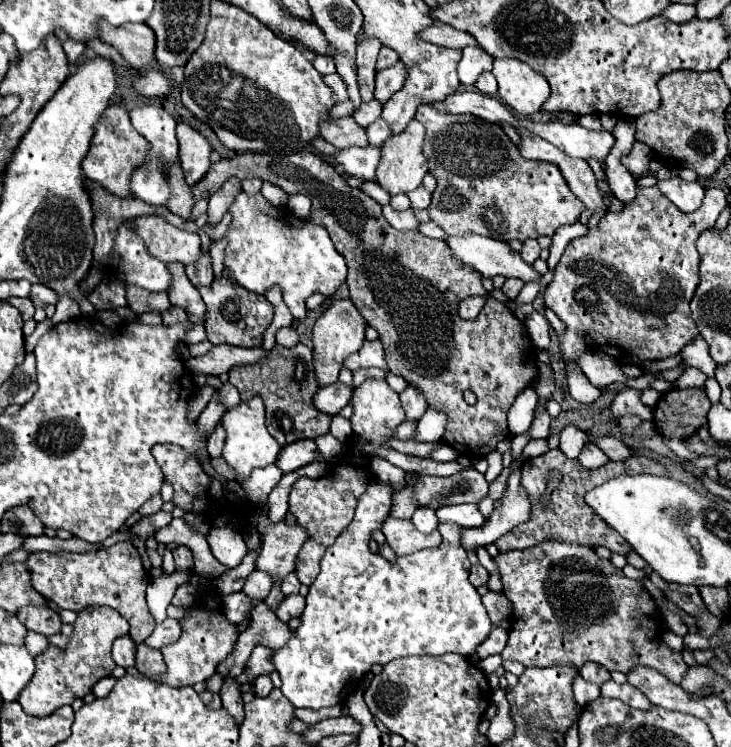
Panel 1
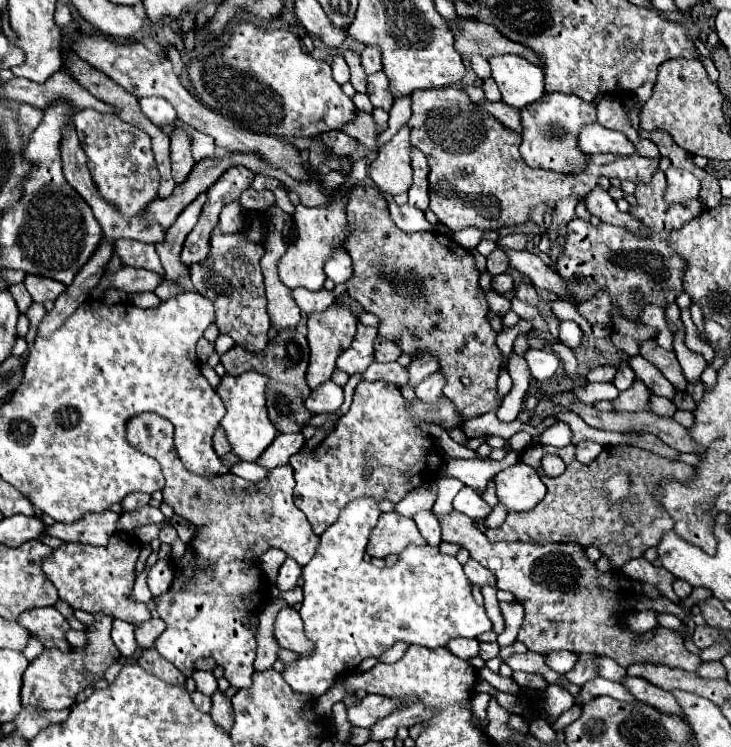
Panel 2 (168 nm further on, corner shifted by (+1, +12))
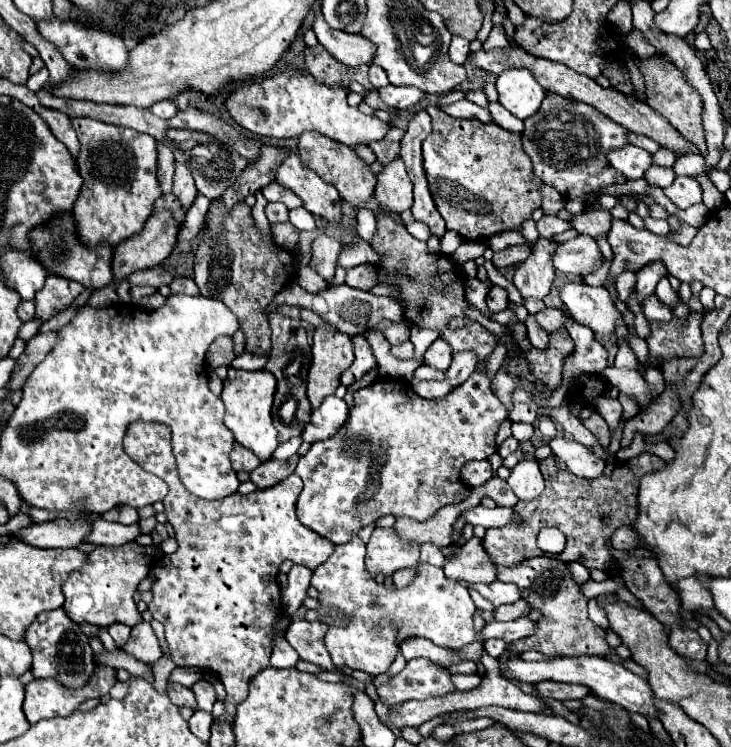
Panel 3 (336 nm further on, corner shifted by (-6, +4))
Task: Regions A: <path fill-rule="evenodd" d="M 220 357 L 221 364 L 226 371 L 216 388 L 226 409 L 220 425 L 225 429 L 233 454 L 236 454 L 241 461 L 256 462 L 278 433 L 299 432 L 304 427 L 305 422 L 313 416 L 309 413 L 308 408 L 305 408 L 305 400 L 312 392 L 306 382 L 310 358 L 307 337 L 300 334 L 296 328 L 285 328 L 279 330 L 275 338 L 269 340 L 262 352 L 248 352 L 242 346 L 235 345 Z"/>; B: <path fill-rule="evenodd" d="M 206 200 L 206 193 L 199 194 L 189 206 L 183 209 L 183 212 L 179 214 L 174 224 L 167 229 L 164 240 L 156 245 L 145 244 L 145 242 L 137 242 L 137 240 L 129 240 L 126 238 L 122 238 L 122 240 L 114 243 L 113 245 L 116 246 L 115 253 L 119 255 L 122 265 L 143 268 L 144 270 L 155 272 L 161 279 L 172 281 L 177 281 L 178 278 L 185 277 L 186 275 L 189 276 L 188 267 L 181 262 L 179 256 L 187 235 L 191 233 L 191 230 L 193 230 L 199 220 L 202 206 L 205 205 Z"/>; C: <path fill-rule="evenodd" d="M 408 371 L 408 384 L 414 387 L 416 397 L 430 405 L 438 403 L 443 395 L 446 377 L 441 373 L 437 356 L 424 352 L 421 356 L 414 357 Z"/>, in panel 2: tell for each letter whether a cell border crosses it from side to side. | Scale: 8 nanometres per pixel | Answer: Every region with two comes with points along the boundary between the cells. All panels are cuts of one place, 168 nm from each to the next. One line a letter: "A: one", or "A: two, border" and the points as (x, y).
A: two, border (226, 374), (238, 375), (253, 370), (267, 377), (267, 417), (278, 432)
B: two, border (155, 245), (156, 254), (164, 270), (164, 278)
C: two, border (439, 370), (427, 375), (414, 387)

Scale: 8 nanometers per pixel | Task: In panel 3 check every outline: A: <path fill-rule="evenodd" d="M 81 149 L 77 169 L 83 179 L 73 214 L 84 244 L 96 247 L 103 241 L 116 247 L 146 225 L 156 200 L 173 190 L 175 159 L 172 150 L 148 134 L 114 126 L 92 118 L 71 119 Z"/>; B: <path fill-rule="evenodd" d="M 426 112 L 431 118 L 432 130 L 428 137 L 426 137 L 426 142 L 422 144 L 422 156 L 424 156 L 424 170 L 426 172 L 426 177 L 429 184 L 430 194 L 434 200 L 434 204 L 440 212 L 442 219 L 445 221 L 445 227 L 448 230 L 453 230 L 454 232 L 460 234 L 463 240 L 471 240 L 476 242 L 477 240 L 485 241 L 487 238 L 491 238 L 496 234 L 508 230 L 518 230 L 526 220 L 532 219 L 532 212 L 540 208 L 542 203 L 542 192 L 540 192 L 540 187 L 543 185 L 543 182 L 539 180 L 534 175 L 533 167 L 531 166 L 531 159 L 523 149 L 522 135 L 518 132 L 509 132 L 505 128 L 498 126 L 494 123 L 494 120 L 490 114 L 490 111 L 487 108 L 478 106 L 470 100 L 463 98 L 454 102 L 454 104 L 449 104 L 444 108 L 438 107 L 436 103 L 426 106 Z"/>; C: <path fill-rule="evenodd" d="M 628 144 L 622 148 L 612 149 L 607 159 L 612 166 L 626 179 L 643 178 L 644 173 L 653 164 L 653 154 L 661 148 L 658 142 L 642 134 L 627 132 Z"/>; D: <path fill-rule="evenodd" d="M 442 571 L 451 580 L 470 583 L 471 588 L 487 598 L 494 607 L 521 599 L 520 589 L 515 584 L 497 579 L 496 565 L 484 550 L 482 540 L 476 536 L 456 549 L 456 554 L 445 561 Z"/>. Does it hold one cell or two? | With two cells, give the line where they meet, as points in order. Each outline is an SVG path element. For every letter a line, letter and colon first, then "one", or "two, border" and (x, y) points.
A: two, border (157, 141), (156, 176), (159, 188), (163, 193)
B: two, border (443, 108), (449, 115), (454, 117), (474, 117), (481, 121), (493, 123)
C: two, border (628, 144), (637, 145), (652, 154)
D: two, border (497, 579), (490, 583), (472, 582), (470, 584)

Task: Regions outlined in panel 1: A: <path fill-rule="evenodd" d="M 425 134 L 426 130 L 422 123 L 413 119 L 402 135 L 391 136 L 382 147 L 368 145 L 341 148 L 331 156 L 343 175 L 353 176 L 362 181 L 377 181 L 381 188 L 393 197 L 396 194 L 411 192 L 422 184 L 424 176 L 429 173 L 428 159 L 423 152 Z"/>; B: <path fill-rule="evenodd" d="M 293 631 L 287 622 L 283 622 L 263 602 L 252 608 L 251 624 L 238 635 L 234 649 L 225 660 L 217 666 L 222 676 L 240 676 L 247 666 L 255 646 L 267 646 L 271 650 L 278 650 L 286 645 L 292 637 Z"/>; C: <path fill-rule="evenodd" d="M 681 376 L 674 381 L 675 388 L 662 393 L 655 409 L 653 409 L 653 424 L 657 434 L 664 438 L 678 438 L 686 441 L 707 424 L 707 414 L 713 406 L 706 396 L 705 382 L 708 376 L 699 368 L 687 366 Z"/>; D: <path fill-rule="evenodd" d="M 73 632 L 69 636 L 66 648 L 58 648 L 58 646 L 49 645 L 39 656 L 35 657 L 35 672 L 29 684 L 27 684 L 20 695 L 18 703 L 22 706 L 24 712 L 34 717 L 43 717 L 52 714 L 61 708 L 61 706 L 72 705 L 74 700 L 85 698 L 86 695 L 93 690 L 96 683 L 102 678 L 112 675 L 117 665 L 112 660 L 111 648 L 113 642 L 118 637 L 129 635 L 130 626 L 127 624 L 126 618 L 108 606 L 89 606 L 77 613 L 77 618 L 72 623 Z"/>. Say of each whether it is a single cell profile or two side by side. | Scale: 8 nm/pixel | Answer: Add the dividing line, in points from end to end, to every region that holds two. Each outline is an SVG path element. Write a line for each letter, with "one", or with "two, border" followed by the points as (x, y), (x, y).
A: two, border (381, 147), (375, 172), (377, 180)
B: one
C: two, border (703, 386), (689, 387), (675, 388)
D: one

